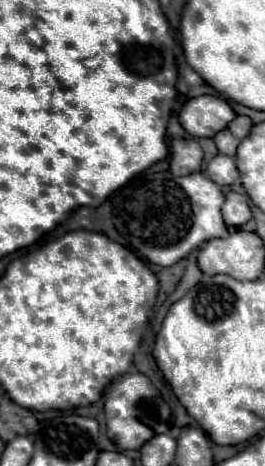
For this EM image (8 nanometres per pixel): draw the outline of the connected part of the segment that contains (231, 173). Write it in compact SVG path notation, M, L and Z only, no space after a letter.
M216 154L208 166L206 166L206 174L208 178L212 178L212 182L216 182L218 186L224 184L232 184L240 174L236 168L236 160L232 156L224 156L224 154Z

